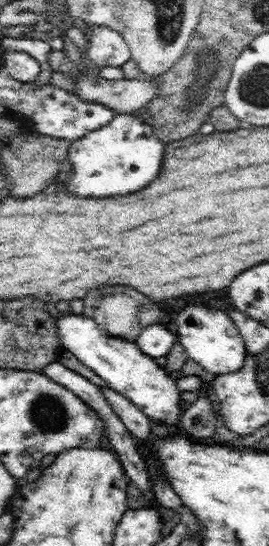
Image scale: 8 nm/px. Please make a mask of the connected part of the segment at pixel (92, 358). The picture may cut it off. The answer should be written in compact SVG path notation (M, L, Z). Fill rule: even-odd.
M64 315L58 319L56 328L61 340L62 350L76 356L82 364L93 370L97 376L108 382L110 388L134 403L154 422L180 425L183 415L181 392L176 380L164 369L162 361L143 353L133 341L119 339L97 325L94 319Z

